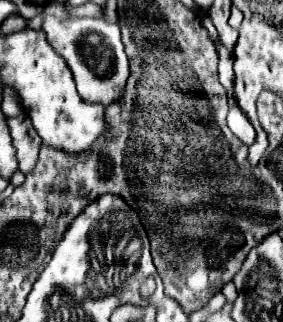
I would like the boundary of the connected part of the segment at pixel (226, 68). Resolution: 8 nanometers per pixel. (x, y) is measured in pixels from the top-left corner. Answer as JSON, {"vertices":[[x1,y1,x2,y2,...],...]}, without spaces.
{"vertices":[[216,43,218,55,220,55,220,65,218,65,218,79,222,83,224,89,232,89,234,87,234,69,232,69,232,55,230,51,226,51,220,43]]}

